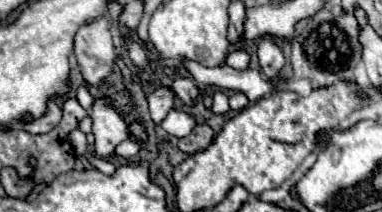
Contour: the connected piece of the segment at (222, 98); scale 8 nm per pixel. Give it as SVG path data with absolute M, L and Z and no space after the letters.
M217 91L213 95L213 109L211 111L217 111L217 115L225 115L225 111L229 111L229 101L227 101L227 95L223 95L221 91Z

